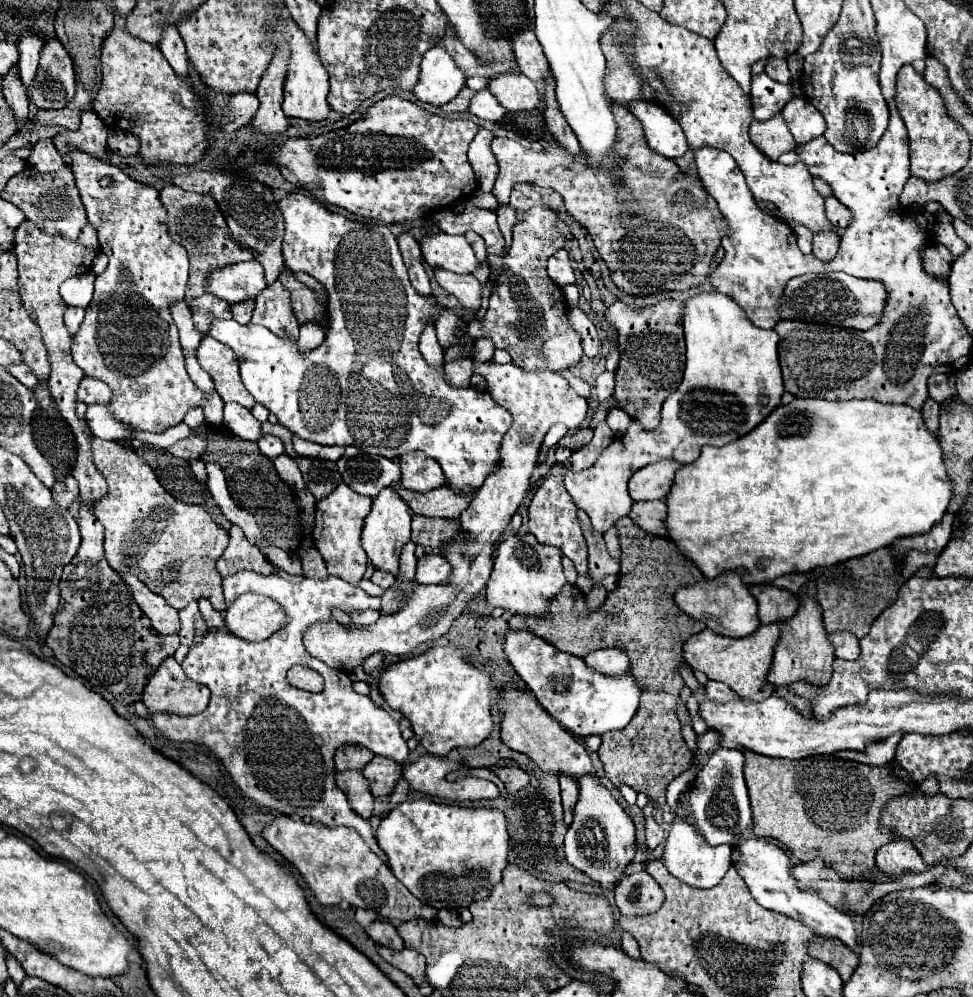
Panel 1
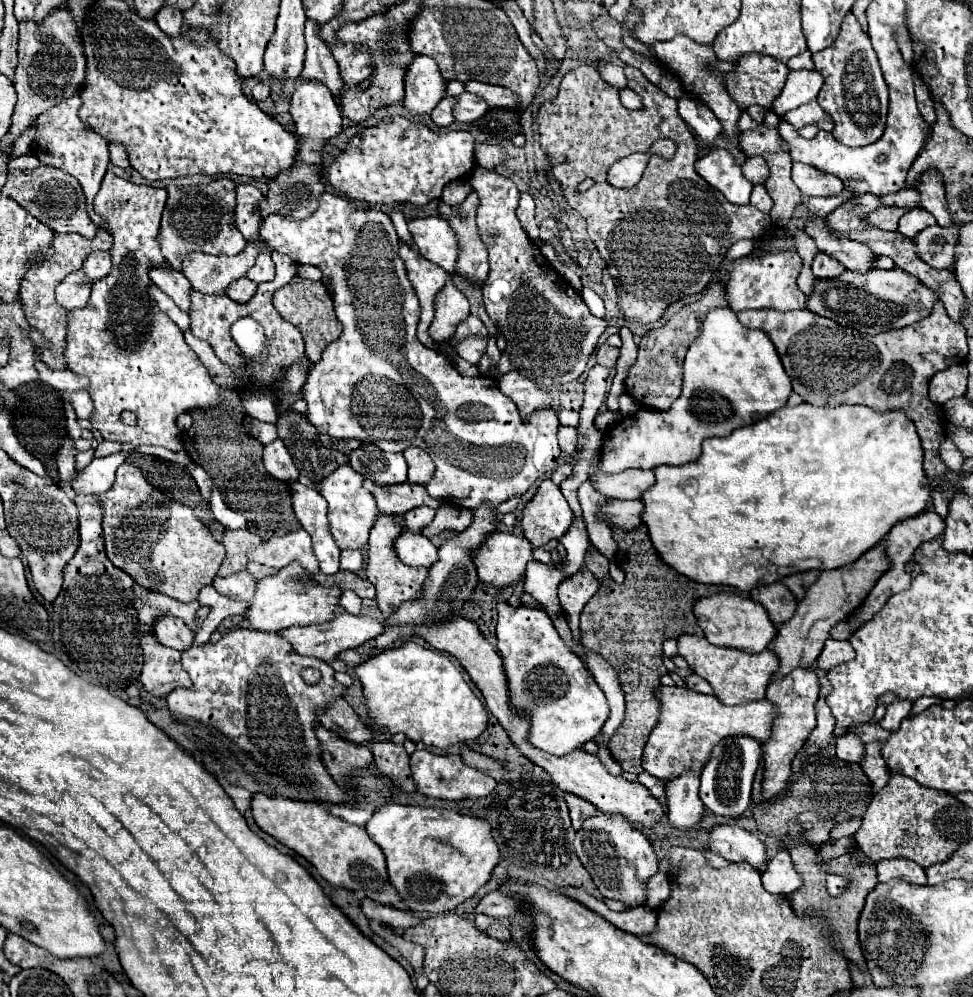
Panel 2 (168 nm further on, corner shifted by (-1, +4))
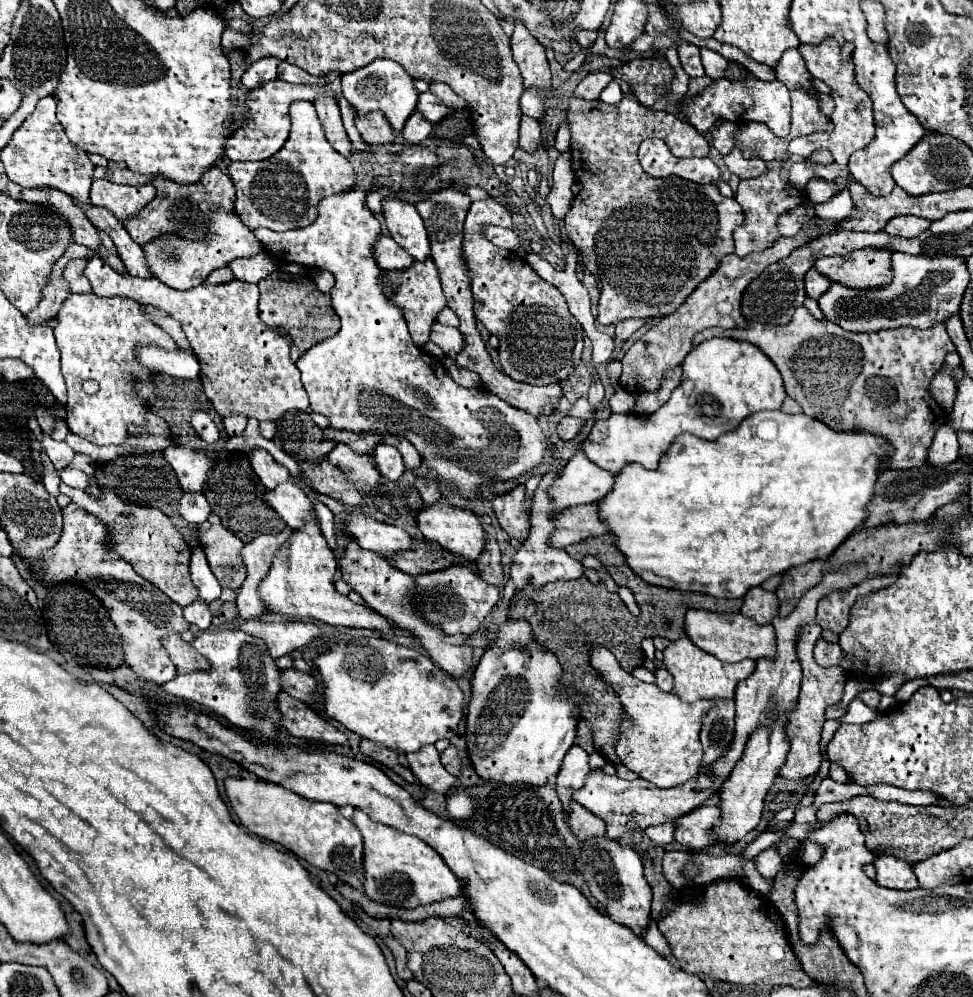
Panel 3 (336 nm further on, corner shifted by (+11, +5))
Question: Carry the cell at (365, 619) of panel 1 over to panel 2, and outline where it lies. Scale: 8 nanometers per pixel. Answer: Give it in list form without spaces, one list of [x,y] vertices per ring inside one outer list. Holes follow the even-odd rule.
[[[345,590],[341,594],[341,606],[349,612],[349,614],[359,614],[361,610],[361,598],[353,592],[353,590]]]

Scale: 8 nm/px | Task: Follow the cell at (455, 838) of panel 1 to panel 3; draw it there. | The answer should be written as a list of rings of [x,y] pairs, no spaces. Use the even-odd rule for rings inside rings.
[[[355,809],[353,823],[363,835],[365,843],[365,893],[383,905],[413,909],[427,903],[437,903],[447,897],[457,897],[463,891],[463,881],[445,865],[439,853],[431,847],[419,847],[419,839],[401,833],[389,825],[375,823],[371,817]]]

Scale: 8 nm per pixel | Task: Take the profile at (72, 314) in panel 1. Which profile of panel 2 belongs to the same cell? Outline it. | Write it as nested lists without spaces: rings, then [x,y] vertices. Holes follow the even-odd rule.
[[[83,270],[71,272],[59,286],[57,286],[57,302],[65,308],[65,310],[73,310],[73,308],[83,308],[89,300],[91,294],[91,284],[85,278]]]

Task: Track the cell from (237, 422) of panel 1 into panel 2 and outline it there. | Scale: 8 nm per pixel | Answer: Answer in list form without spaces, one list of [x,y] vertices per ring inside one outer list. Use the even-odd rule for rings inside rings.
[[[249,420],[247,426],[251,428],[251,434],[253,434],[261,444],[269,444],[271,440],[277,438],[277,428],[275,428],[275,424],[265,424],[265,422],[259,422],[259,420]]]

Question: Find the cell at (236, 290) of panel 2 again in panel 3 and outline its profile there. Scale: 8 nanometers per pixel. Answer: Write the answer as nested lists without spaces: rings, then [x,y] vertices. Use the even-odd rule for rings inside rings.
[[[221,267],[221,269],[215,269],[209,277],[207,277],[207,283],[211,285],[221,285],[221,283],[231,283],[235,279],[235,275],[231,275],[231,269],[229,267]]]

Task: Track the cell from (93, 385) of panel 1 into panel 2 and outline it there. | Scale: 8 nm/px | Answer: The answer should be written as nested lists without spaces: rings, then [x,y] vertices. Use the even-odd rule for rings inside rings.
[[[41,360],[35,362],[35,368],[39,372],[39,380],[57,388],[57,390],[87,390],[87,380],[83,376],[75,376],[71,370],[51,370]]]

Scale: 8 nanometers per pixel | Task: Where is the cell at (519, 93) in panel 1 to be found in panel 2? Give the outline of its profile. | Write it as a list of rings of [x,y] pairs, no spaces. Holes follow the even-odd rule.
[[[465,82],[465,90],[483,98],[489,108],[515,108],[517,96],[513,92],[507,92],[507,88],[483,84],[483,82]]]

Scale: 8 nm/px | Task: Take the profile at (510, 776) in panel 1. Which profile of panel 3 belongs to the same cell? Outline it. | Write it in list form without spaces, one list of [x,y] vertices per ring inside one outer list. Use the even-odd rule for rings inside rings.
[[[449,745],[443,753],[441,753],[441,763],[443,763],[443,767],[449,771],[449,773],[453,773],[453,775],[461,775],[461,759],[459,759],[459,751],[457,751],[457,747],[453,747],[453,745]]]

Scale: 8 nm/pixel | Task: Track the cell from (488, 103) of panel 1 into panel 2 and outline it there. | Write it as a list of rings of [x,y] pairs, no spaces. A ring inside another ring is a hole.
[[[469,92],[455,96],[453,116],[457,122],[475,122],[485,112],[487,112],[487,104],[483,104],[483,100],[479,100],[479,96],[469,96]]]

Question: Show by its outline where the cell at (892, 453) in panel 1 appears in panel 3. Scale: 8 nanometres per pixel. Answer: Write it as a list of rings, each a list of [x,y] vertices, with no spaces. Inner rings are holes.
[[[759,411],[751,417],[743,419],[741,425],[735,431],[723,433],[715,441],[699,439],[691,433],[683,433],[675,439],[671,445],[671,451],[667,451],[661,461],[659,469],[647,471],[639,463],[631,463],[625,467],[615,481],[615,487],[611,493],[599,503],[599,515],[609,523],[609,529],[613,535],[617,535],[617,549],[627,557],[629,567],[643,577],[651,585],[661,585],[669,589],[681,589],[681,591],[699,591],[713,597],[743,597],[747,589],[761,585],[765,579],[785,573],[791,567],[805,565],[815,559],[829,559],[831,553],[855,531],[861,523],[867,519],[867,503],[875,495],[875,483],[881,473],[881,465],[891,455],[891,445],[881,435],[871,435],[869,431],[835,431],[827,427],[827,423],[809,417],[805,413],[783,413],[783,411]]]

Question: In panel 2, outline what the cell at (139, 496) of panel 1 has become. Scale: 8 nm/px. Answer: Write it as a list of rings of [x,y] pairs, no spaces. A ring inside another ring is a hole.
[[[121,464],[117,470],[117,480],[111,490],[101,494],[103,500],[103,534],[105,534],[105,550],[107,558],[121,570],[125,570],[137,584],[143,588],[151,588],[153,592],[163,592],[165,596],[177,598],[181,602],[197,600],[197,594],[203,586],[209,586],[217,576],[217,570],[225,558],[223,544],[215,542],[211,532],[195,518],[193,510],[165,498],[159,490],[155,490],[131,464]]]

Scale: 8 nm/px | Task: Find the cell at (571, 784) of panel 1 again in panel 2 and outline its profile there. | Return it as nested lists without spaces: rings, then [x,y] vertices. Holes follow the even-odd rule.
[[[565,794],[565,802],[569,806],[569,814],[571,814],[571,820],[573,820],[573,828],[575,830],[581,828],[581,824],[583,824],[585,818],[599,814],[599,810],[593,804],[589,804],[587,800],[583,800],[583,798],[575,796],[575,794]]]

